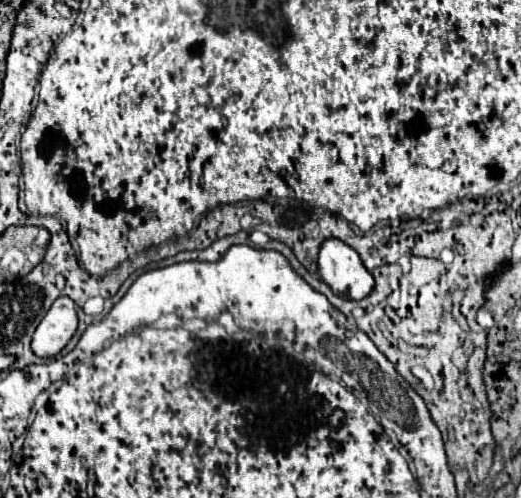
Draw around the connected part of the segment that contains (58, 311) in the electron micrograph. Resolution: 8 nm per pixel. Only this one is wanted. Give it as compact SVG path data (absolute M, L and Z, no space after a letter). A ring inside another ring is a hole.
M59 296L33 334L31 348L37 356L59 354L77 330L77 310L69 296Z

